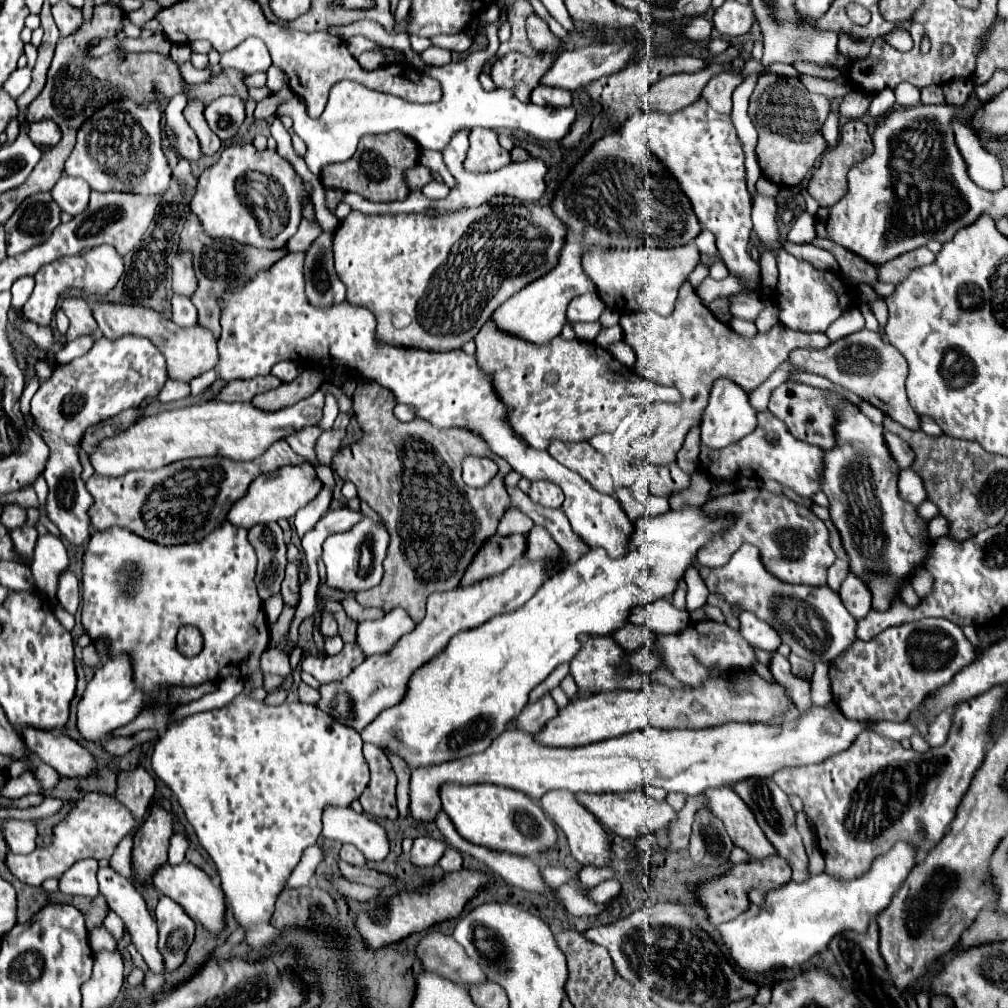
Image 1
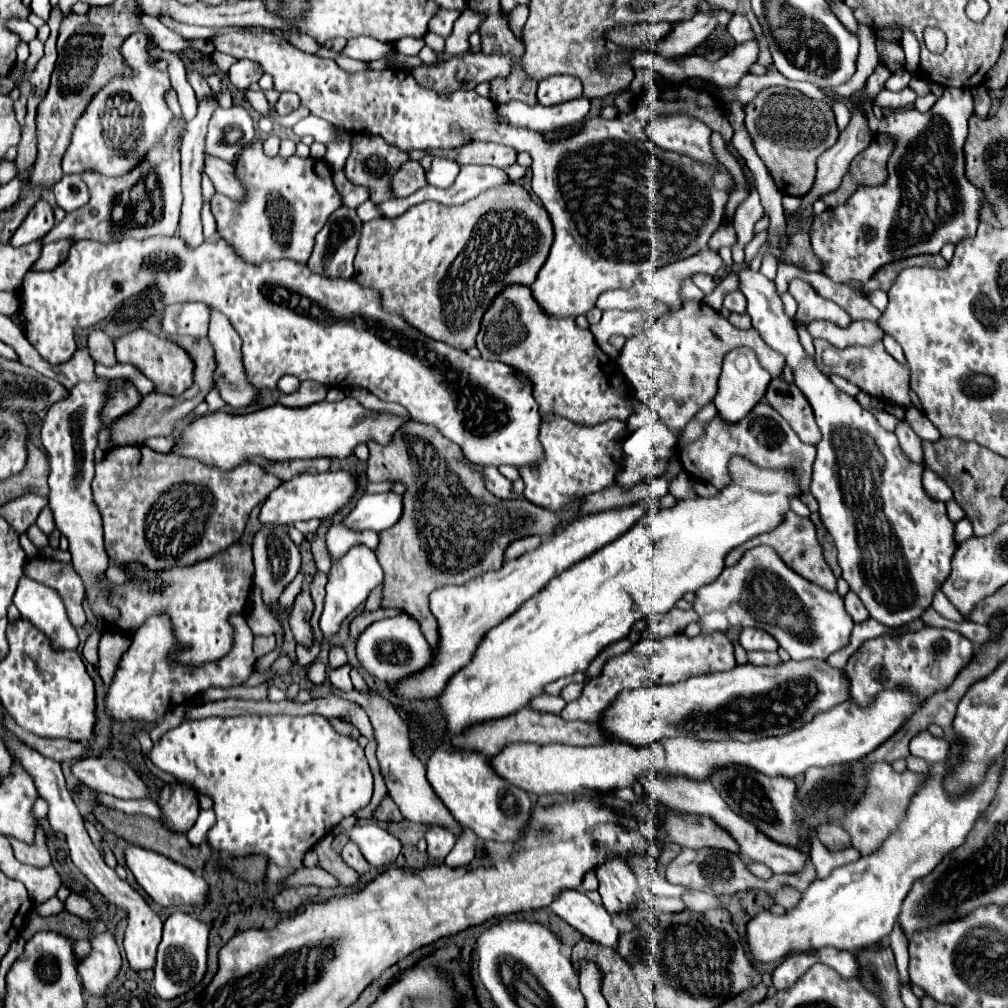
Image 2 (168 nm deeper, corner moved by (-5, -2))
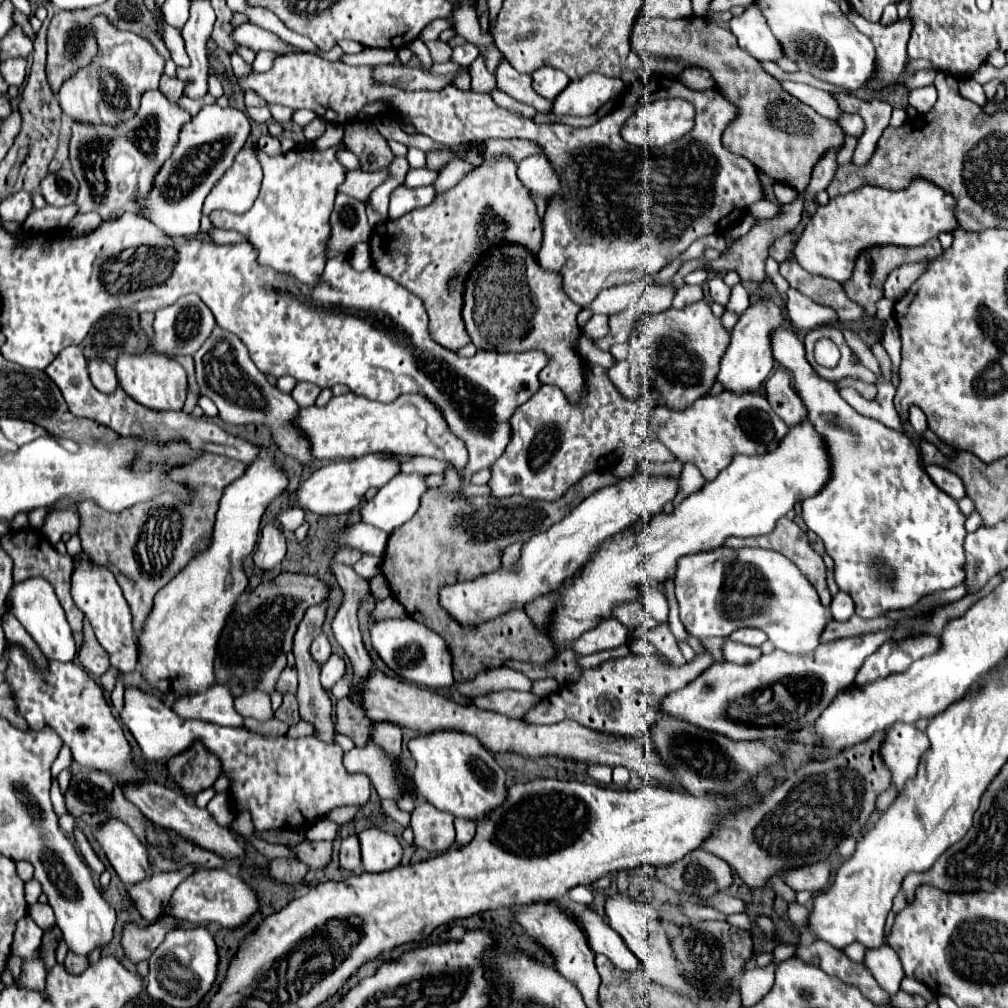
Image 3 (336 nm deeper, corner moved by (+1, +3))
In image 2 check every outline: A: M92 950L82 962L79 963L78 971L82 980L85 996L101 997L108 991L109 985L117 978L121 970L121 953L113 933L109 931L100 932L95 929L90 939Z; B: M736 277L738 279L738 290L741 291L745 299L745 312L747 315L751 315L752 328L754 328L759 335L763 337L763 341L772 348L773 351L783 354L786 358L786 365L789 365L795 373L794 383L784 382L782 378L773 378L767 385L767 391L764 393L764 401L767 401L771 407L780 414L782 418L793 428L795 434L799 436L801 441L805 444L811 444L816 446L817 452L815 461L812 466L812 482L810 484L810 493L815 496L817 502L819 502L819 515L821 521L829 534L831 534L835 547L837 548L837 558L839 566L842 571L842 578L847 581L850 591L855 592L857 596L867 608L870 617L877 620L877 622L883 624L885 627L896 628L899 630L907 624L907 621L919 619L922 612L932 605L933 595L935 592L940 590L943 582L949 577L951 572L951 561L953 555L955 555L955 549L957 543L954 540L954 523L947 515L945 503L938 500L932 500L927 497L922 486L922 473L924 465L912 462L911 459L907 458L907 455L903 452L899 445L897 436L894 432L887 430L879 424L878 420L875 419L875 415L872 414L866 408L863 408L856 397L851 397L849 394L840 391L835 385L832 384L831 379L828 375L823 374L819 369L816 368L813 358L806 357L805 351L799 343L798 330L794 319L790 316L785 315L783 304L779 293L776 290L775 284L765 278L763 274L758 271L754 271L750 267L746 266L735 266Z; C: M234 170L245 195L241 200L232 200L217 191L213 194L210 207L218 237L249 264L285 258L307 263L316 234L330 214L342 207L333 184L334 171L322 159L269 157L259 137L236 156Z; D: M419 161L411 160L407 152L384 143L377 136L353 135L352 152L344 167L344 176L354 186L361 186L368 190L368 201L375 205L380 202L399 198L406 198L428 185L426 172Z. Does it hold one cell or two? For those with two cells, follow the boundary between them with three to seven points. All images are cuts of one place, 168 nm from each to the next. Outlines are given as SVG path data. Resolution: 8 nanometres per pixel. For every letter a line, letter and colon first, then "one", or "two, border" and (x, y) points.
A: one
B: two, border (794, 382), (812, 408), (814, 420), (820, 430), (821, 439), (816, 445)
C: one
D: two, border (410, 159), (405, 161), (390, 179), (391, 189), (396, 196)

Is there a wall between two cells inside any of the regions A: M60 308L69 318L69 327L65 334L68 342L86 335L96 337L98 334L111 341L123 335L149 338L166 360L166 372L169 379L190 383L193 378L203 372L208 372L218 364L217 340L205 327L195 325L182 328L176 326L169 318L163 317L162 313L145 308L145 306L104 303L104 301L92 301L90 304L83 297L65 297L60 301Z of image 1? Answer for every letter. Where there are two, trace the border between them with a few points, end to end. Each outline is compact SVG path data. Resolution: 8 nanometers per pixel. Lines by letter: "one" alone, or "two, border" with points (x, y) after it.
A: two, border (91, 303), (92, 316), (97, 325), (98, 333)

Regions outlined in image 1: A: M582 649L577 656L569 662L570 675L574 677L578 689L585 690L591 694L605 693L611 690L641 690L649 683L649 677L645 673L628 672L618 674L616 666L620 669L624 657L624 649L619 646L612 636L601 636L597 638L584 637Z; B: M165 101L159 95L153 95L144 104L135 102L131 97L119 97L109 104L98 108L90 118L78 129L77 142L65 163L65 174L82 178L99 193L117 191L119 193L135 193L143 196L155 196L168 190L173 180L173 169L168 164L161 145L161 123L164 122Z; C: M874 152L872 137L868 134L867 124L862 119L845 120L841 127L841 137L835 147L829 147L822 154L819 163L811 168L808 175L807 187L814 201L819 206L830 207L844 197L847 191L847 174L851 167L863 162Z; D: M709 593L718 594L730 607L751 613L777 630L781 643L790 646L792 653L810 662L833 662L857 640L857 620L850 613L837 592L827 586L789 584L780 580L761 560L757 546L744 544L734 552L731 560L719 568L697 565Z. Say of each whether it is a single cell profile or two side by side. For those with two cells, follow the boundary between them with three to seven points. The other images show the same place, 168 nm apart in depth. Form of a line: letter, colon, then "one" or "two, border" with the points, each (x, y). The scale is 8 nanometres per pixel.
A: one
B: one
C: one
D: one

